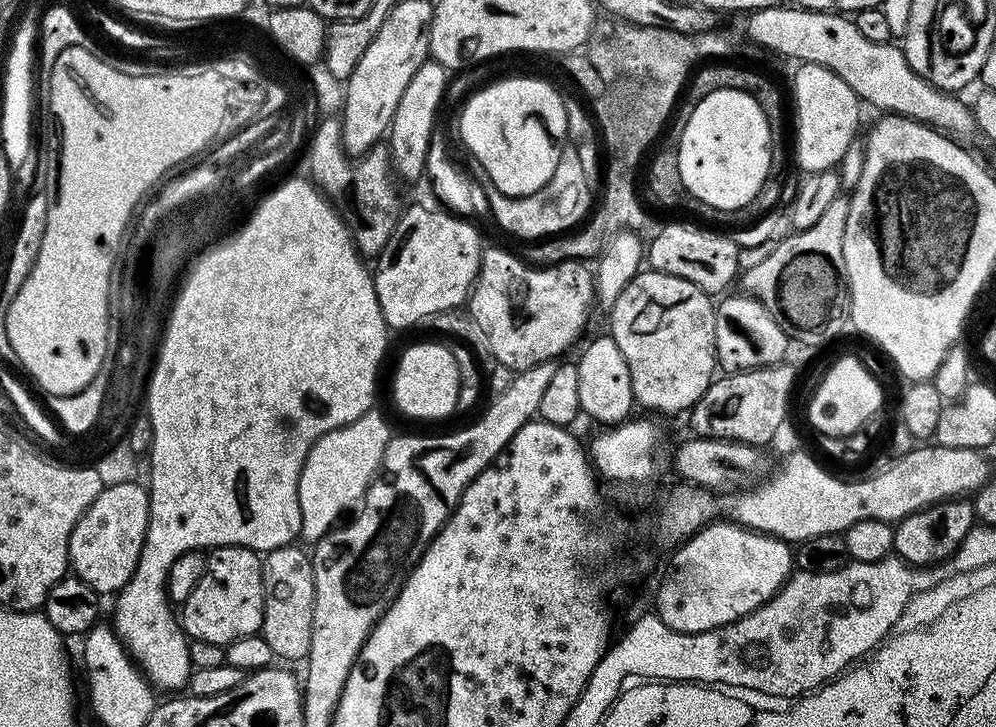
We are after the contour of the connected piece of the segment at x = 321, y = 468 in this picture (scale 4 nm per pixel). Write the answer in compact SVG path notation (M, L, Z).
M369 410L365 416L328 432L312 447L302 466L298 502L302 510L303 539L309 542L323 540L333 531L336 519L348 507L359 505L368 491L369 484L380 471L380 463L390 439L388 424L376 413Z

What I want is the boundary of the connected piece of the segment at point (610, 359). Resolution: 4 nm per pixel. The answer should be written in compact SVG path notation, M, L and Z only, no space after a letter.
M612 335L594 337L575 363L578 366L578 402L585 417L597 420L600 426L615 426L633 415L634 390L630 386L630 370Z

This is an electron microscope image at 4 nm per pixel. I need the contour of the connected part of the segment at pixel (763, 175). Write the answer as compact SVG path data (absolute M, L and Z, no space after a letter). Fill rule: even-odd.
M723 88L706 94L706 98L702 98L702 102L698 102L698 106L687 113L680 135L678 170L682 174L685 193L691 199L693 196L696 202L708 204L721 213L731 214L743 210L764 189L764 183L773 171L772 143L774 137L768 129L768 119L750 94L733 88Z

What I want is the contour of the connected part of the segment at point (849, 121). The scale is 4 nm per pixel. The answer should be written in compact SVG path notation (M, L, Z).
M801 63L796 72L796 81L792 84L792 92L796 95L796 160L805 169L805 173L826 172L835 169L846 150L857 139L856 127L860 124L860 97L830 70L817 64Z

